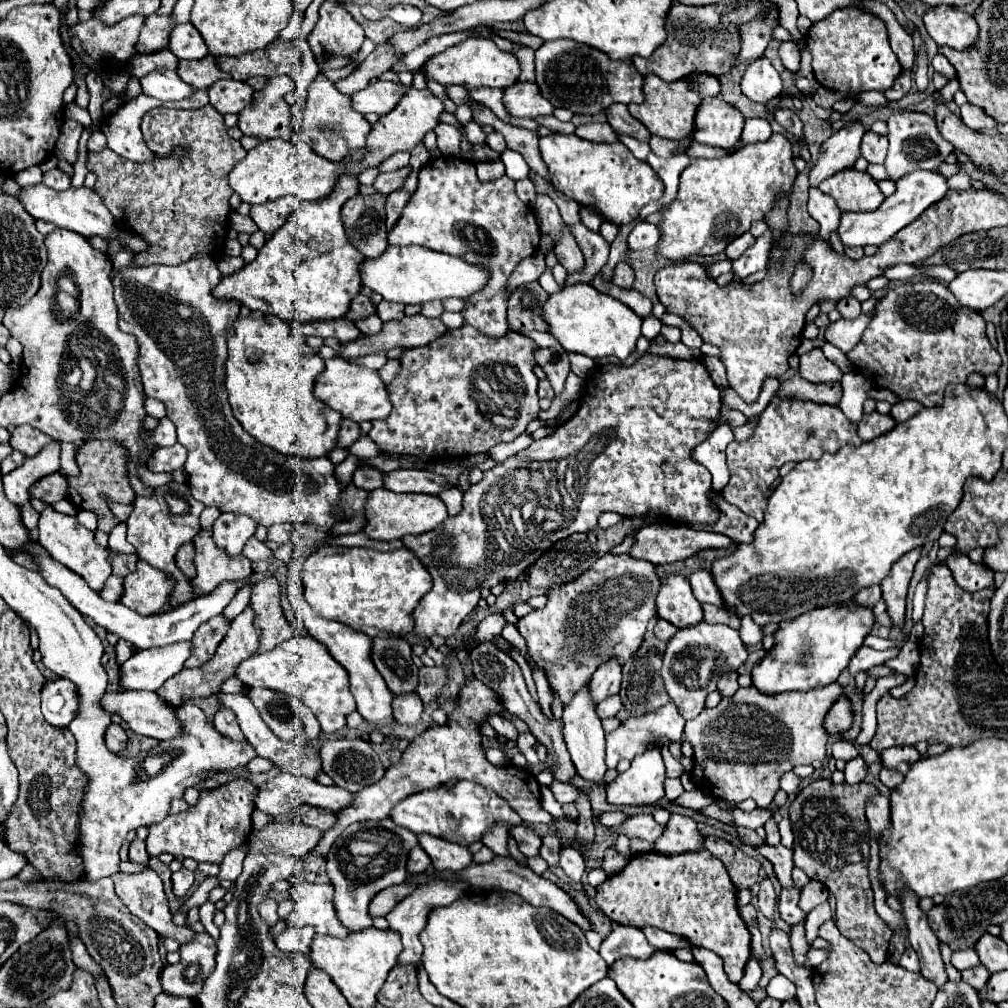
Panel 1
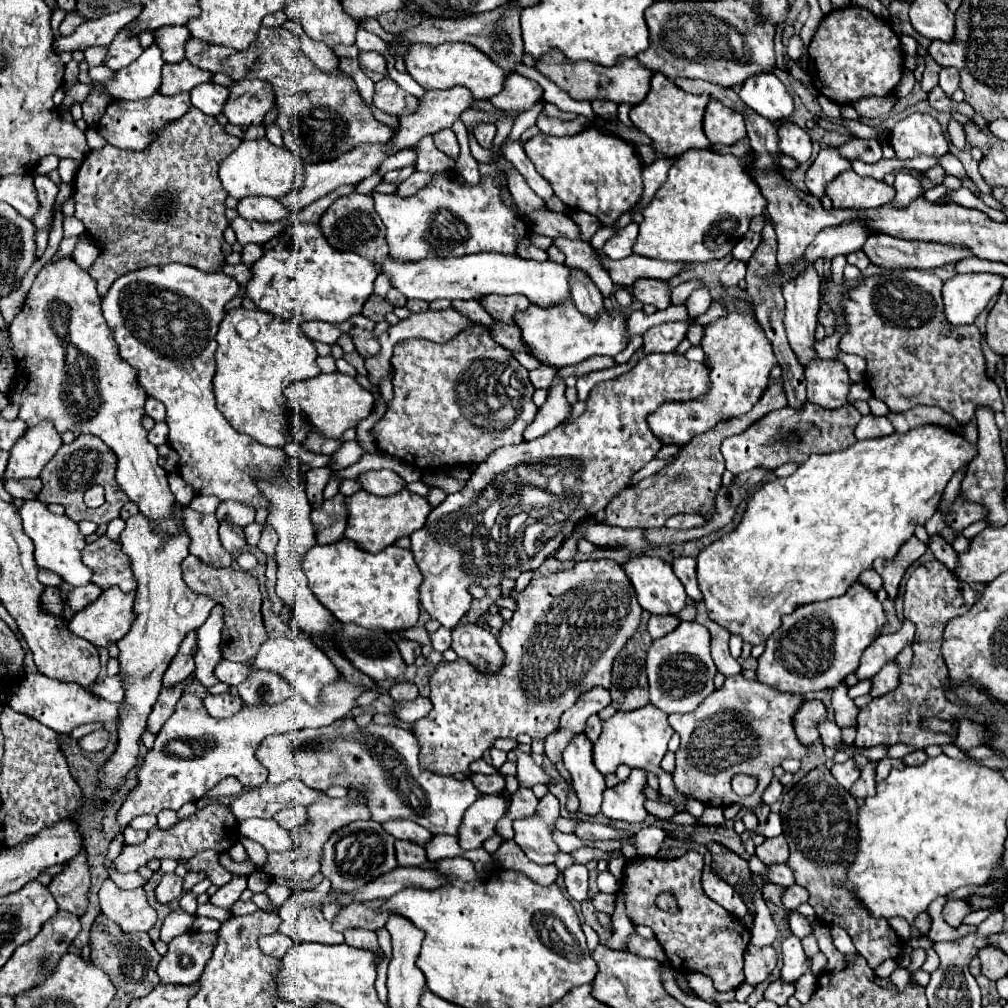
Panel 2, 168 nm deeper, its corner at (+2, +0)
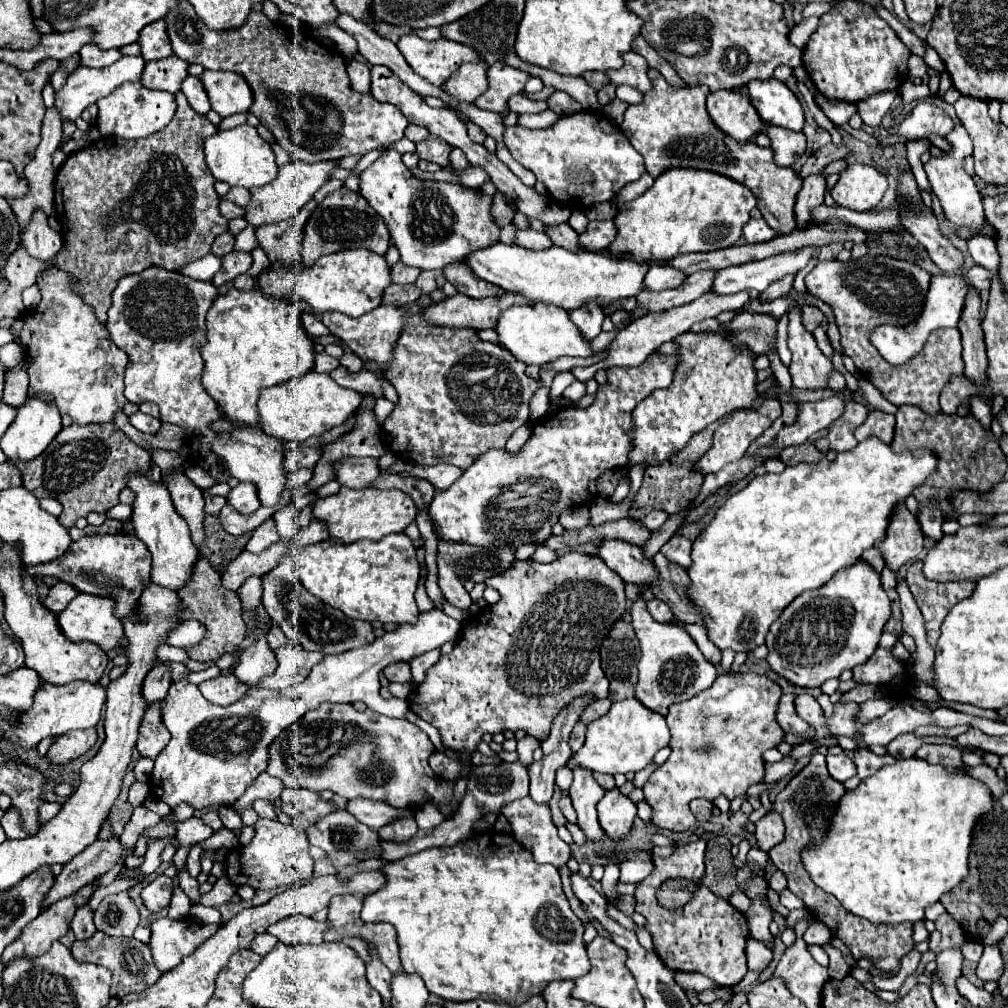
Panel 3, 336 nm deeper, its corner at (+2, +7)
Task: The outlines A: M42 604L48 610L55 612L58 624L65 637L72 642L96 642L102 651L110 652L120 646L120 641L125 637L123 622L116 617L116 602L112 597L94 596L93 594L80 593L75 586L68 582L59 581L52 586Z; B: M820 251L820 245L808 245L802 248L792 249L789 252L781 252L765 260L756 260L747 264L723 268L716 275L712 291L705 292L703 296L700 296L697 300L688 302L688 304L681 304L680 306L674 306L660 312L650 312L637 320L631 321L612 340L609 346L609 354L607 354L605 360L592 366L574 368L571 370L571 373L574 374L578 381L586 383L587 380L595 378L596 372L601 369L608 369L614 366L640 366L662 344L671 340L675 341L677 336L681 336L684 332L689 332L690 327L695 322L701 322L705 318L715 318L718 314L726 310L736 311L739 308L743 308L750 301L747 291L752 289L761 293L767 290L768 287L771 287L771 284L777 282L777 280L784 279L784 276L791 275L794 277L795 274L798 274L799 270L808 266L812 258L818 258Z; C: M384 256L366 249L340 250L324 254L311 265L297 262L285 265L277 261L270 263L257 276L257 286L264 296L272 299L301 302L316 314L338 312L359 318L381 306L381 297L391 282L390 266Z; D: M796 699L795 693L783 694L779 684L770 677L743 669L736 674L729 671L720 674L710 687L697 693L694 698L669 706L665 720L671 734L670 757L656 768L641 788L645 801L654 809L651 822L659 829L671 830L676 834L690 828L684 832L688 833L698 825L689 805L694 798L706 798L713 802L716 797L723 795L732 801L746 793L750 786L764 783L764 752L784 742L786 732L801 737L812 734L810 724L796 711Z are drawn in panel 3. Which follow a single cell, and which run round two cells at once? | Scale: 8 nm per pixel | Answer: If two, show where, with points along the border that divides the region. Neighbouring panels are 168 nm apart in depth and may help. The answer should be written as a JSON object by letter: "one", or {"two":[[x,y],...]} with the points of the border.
{"A":{"two":[[80,593],[68,604],[56,614]]},"B":{"two":[[712,291],[718,294],[734,293],[741,290],[746,291]]},"C":"one","D":{"two":[[783,694],[779,698],[776,720],[785,732]]}}

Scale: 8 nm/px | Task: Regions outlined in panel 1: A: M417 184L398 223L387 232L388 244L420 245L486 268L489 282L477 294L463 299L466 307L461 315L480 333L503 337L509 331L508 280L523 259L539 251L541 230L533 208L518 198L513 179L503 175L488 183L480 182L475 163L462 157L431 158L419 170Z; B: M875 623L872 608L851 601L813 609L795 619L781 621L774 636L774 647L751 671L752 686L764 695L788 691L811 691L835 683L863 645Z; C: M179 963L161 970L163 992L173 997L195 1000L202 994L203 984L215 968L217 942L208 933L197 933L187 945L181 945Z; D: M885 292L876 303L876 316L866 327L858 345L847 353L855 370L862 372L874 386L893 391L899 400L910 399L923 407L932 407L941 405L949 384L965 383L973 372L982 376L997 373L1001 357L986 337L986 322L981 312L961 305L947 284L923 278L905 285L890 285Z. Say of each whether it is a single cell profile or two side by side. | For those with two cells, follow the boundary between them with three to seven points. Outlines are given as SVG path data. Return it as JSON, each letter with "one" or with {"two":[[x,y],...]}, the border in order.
{"A":"one","B":"one","C":"one","D":"one"}

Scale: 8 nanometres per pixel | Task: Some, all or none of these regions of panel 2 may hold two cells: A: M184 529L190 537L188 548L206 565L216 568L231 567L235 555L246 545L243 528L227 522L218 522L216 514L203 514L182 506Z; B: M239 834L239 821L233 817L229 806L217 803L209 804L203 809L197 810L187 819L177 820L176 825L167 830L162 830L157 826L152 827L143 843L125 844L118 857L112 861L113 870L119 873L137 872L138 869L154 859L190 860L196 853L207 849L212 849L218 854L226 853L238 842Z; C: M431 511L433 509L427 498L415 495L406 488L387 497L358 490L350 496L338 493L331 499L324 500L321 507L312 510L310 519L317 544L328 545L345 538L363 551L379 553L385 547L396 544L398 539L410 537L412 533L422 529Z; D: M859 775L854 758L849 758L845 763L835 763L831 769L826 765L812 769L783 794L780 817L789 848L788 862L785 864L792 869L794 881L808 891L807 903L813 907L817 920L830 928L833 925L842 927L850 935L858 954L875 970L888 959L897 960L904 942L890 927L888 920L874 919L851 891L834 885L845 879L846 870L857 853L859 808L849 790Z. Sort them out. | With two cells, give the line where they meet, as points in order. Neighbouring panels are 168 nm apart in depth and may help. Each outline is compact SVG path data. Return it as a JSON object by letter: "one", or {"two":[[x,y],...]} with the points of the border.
{"A":{"two":[[220,522],[218,525],[219,540],[234,555]]},"B":"one","C":{"two":[[345,496],[343,500],[347,510],[347,518],[345,529],[342,533],[343,537]]},"D":{"two":[[830,769],[833,778],[848,790]]}}

